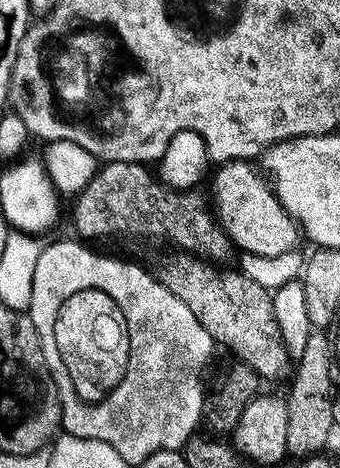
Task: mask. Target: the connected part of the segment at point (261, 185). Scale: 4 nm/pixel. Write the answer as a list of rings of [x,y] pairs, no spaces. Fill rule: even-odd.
[[[229,160],[217,167],[220,169],[212,180],[210,191],[214,215],[240,252],[264,256],[286,254],[297,247],[296,239],[301,239],[301,229],[276,197],[267,175],[254,165],[248,160]]]

